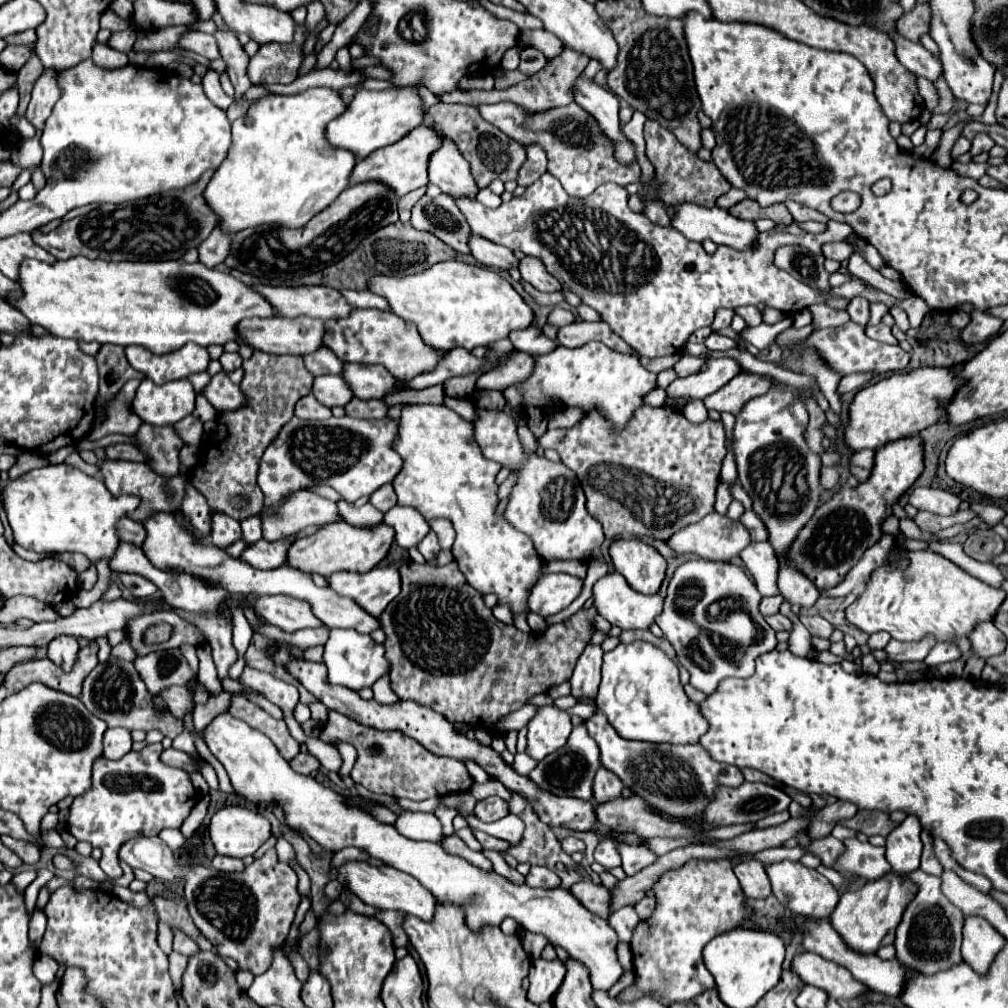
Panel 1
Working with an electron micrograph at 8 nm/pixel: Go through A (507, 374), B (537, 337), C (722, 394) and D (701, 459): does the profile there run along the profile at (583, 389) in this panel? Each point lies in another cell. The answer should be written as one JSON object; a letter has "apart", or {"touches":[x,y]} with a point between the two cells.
{"A":{"touches":[524,378]},"B":{"touches":[547,353]},"C":"apart","D":{"touches":[625,425]}}

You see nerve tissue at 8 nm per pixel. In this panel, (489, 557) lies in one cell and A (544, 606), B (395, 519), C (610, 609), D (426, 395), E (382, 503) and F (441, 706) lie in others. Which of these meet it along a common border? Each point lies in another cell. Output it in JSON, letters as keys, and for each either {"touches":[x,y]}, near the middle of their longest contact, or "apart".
{"A":{"touches":[530,592]},"B":{"touches":[415,508]},"C":"apart","D":{"touches":[425,403]},"E":{"touches":[394,491]},"F":{"touches":[465,578]}}

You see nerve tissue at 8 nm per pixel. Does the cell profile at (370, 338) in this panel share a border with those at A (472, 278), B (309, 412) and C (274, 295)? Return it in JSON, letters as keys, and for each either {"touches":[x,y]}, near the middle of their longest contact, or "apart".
{"A":{"touches":[417,331]},"B":"apart","C":{"touches":[341,318]}}

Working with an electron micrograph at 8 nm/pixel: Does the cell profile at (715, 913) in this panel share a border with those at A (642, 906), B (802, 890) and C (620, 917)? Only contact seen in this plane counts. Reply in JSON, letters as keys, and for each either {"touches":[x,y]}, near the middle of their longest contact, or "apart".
{"A":{"touches":[654,906]},"B":{"touches":[768,877]},"C":{"touches":[632,931]}}

